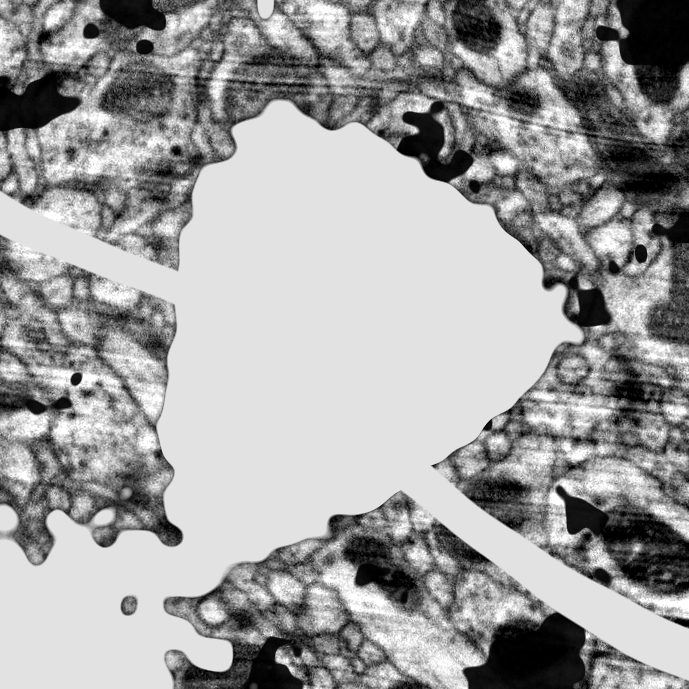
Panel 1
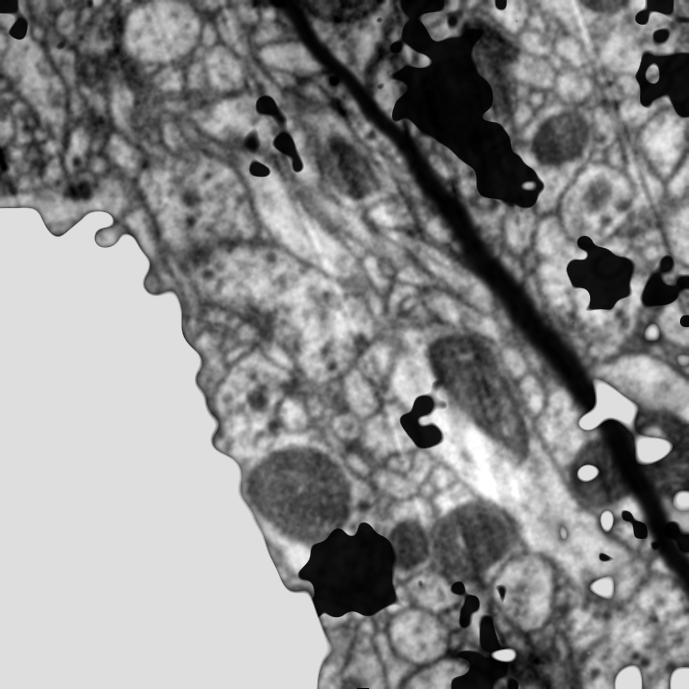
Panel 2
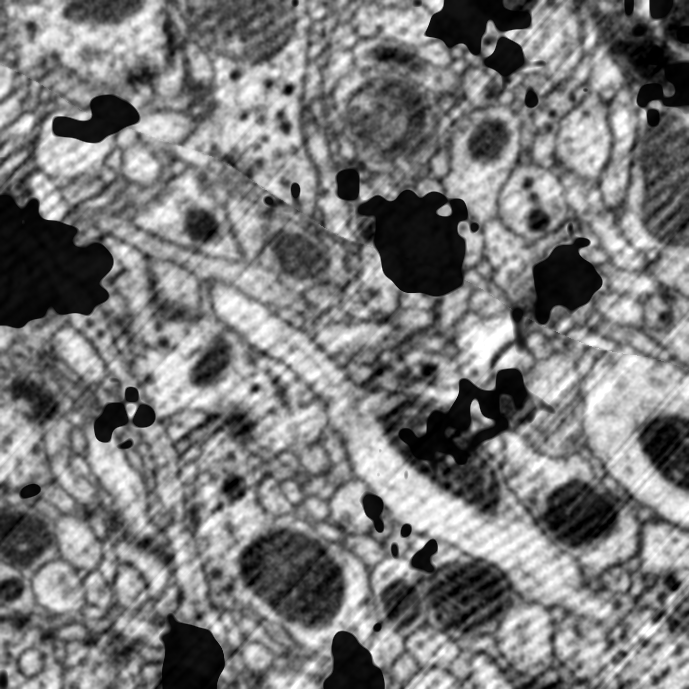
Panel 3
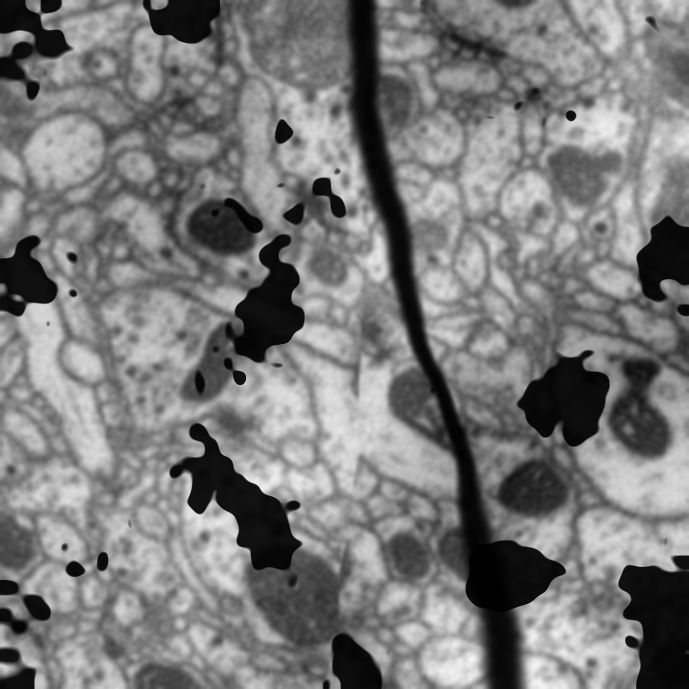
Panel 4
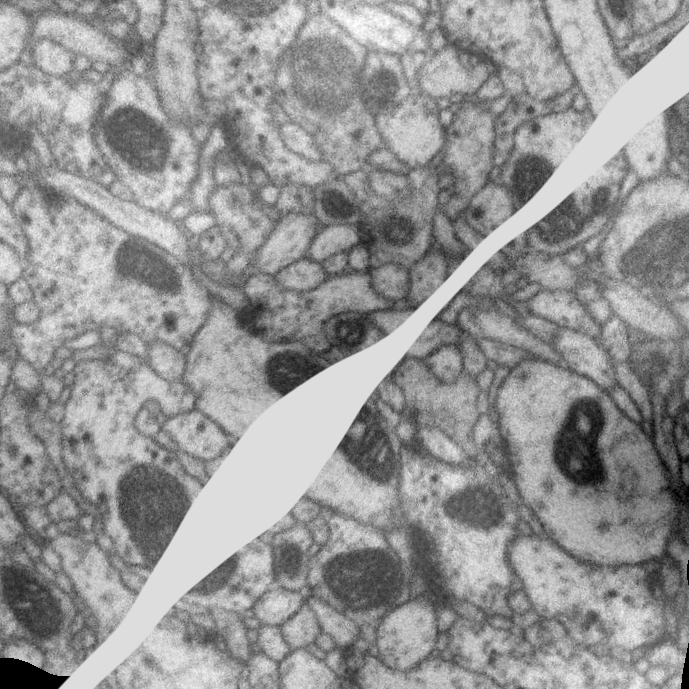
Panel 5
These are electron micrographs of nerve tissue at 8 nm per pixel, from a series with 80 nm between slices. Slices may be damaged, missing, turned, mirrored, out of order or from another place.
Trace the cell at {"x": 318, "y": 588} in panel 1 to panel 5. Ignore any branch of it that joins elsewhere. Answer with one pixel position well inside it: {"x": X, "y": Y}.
{"x": 193, "y": 432}

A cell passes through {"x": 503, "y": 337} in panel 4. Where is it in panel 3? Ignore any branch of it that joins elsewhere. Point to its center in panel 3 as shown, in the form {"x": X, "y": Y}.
{"x": 515, "y": 362}

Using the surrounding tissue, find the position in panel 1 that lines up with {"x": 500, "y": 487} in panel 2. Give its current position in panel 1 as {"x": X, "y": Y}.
{"x": 427, "y": 664}

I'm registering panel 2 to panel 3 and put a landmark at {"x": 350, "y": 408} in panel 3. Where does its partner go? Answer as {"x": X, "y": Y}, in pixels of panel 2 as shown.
{"x": 395, "y": 332}

